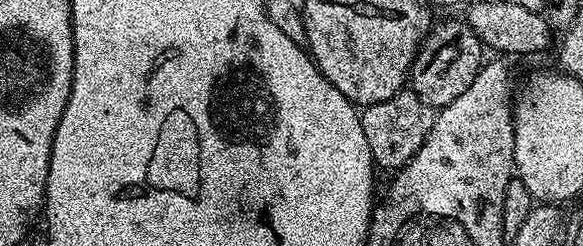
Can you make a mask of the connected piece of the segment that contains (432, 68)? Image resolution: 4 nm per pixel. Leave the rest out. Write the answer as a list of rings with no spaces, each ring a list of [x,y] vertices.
[[[467,20],[440,21],[433,24],[431,31],[424,36],[424,42],[420,44],[420,50],[412,64],[410,74],[411,92],[418,94],[425,103],[439,111],[445,109],[478,75],[481,65],[485,64],[485,46],[480,44],[478,35],[468,25]]]

